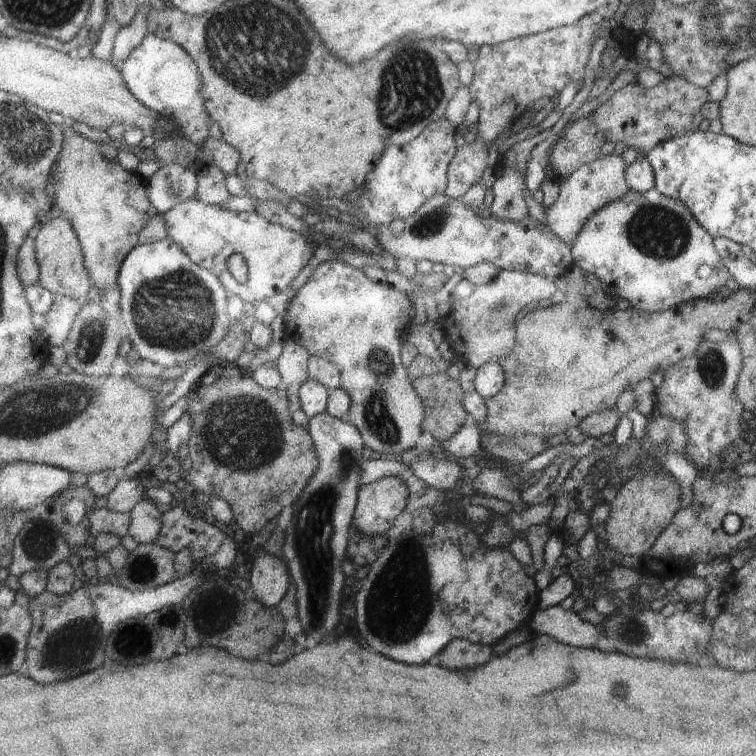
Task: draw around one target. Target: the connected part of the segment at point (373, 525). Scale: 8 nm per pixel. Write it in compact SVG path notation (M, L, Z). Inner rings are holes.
M383 477L362 485L355 511L355 526L367 536L379 536L393 528L395 518L407 510L410 490L402 477Z

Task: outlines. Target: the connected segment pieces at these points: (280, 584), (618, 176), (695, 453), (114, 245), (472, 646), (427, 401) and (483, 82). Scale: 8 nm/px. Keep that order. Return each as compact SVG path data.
M263 554L255 560L255 568L251 574L253 596L263 605L277 609L291 584L289 570L283 560L269 554Z
M611 153L582 166L565 180L559 181L560 195L552 207L545 209L545 224L572 247L589 217L611 201L619 200L627 191L624 165L620 155Z
M736 338L714 343L701 341L690 356L663 370L663 381L654 389L656 394L655 414L681 422L687 437L684 457L698 471L739 436L739 418L745 410L734 394L739 371L742 367L740 348Z
M68 122L63 124L61 129L64 134L64 145L51 182L55 190L50 201L57 204L63 215L73 223L82 242L86 266L91 269L92 280L103 290L109 284L118 284L119 273L126 256L140 244L140 234L148 226L148 222L161 213L153 206L148 194L147 181L141 175L125 170L117 159L105 160L99 152L99 143L90 140L88 136L77 134Z
M455 639L442 650L439 660L441 666L451 670L465 670L487 664L493 656L492 645L474 643L467 639Z
M443 372L422 376L412 383L426 408L422 429L431 432L442 447L461 430L463 422L467 420L468 412L463 406L466 392L461 390L459 380Z
M589 14L575 26L571 24L499 46L480 47L478 58L473 63L473 81L469 86L472 99L480 108L476 140L489 144L498 141L504 135L506 126L537 107L537 100L554 100L571 80L583 80L595 34L600 33L604 26L601 14Z

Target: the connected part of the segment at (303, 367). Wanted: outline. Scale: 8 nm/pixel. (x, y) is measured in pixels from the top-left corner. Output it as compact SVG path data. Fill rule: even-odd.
M289 339L283 354L277 360L277 367L282 376L282 386L302 386L310 379L308 364L311 356L305 348Z

